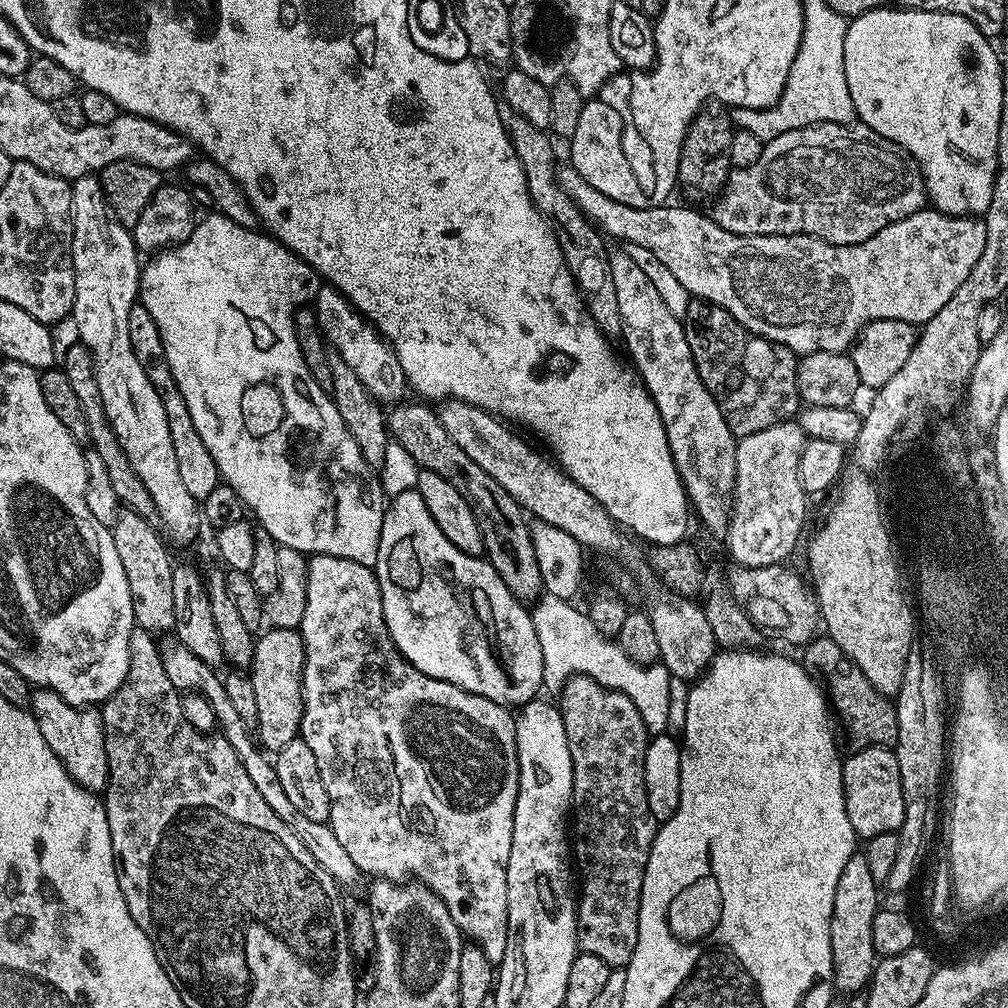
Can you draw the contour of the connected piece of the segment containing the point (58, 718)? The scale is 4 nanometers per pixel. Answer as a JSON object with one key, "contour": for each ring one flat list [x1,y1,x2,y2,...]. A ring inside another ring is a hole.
{"contour":[[36,690,31,693,30,711,46,738,46,746,64,763,73,780,93,794,103,793,108,786,108,759,104,741,104,721,96,710,81,710,77,705,66,702,56,692]]}

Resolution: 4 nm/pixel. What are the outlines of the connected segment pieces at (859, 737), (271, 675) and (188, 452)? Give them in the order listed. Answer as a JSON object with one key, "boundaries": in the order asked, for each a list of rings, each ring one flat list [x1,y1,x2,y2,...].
{"boundaries":[[[827,634,817,635,803,645,802,663,804,668,822,685,826,693,827,703,831,711,840,719,838,724,838,740,841,745,848,747,849,753,861,752,864,748,892,748,898,738,898,718,896,717,896,705,889,697,884,696,870,682,866,682,866,674,858,670,858,666]],[[295,628,265,629,256,639,254,658,248,675,258,702,256,734,265,751,275,754,294,739,304,713,304,639]],[[135,303,130,310,130,319,126,325,130,333,130,346,134,350,134,358,142,362,142,370,146,370,146,378,158,390,162,398,162,410,166,410,166,422,170,426,170,439,174,441,174,454,178,457,178,475,182,477,182,486,194,494,198,502,210,498,210,494,221,484,220,471,214,466,214,458,210,458,210,450,206,450,206,442,198,438,198,430,194,430,194,421,190,418,190,410,186,408,186,398,178,390,178,386,170,374,170,366,166,360,166,350,162,346,162,334,158,334,158,326,150,316,150,310,142,303]]]}

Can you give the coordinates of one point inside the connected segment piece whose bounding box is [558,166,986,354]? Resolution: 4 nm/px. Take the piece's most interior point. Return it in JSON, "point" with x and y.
{"point":[909,270]}

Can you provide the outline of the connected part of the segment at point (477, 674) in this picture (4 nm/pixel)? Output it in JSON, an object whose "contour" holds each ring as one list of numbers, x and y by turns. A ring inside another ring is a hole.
{"contour":[[415,488,391,497,390,503,385,507,382,534,378,542,378,558,374,565,374,571,382,594,382,610,388,633,392,635,392,640,398,651,415,668,422,670,422,674,426,674,430,678,445,680,462,690,478,694,482,698,490,698,495,704,523,706,529,700,537,699,539,692,536,691,541,691,544,682,544,667,542,666,542,646,538,646,538,634,534,630,534,622,529,609,521,601,513,598,506,582,502,582,502,578,498,578,494,566,488,563,487,559,479,556,467,556,462,550,458,550,458,546,454,546,454,542,450,542,450,538,446,538,446,534,442,534,442,530,438,530,438,522,434,522,426,502,422,502,422,494,417,492]]}

